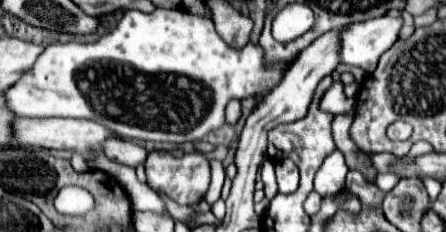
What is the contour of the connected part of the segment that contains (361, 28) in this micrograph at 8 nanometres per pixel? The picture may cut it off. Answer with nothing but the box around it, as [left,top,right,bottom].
[341,16,403,74]

